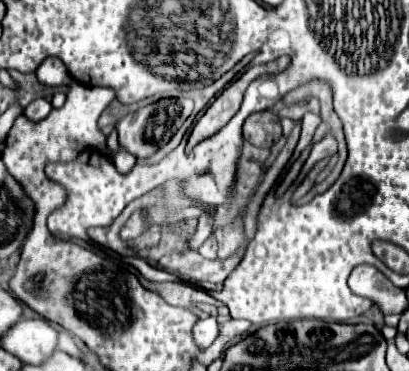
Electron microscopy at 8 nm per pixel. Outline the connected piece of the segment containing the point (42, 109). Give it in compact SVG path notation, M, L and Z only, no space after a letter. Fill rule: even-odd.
M35 99L35 101L31 101L31 103L23 109L23 113L25 113L27 119L31 119L31 121L37 123L37 121L45 119L45 117L51 113L51 103L45 101L45 99Z

